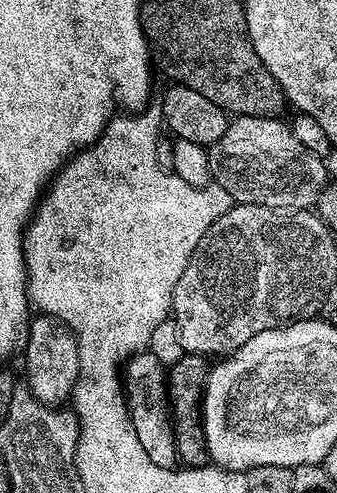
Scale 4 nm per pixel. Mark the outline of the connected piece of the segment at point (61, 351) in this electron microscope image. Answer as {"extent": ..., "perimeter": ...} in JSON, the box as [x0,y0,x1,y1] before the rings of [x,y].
{"extent":[24,315,80,405],"perimeter":[[[35,315],[30,321],[30,329],[26,335],[24,356],[25,352],[26,380],[30,383],[28,385],[30,395],[42,404],[65,405],[71,399],[80,370],[78,343],[70,329],[53,316]]]}

